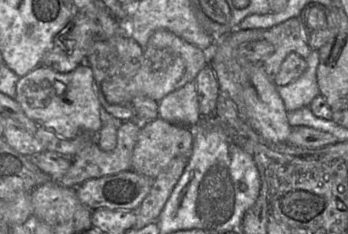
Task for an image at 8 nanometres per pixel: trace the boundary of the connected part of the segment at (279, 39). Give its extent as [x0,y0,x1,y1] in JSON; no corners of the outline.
[262,17,311,80]

